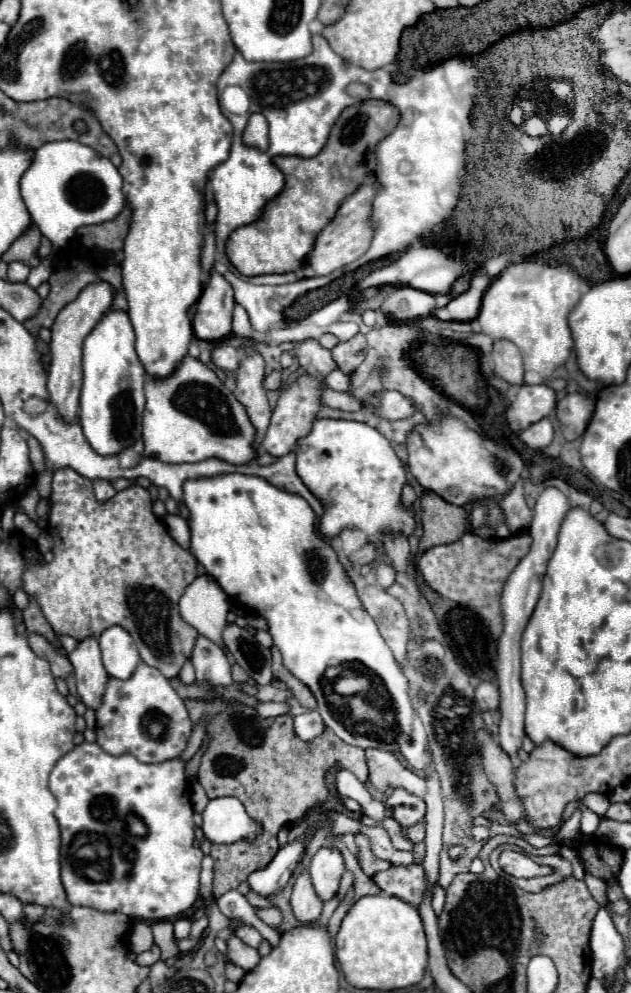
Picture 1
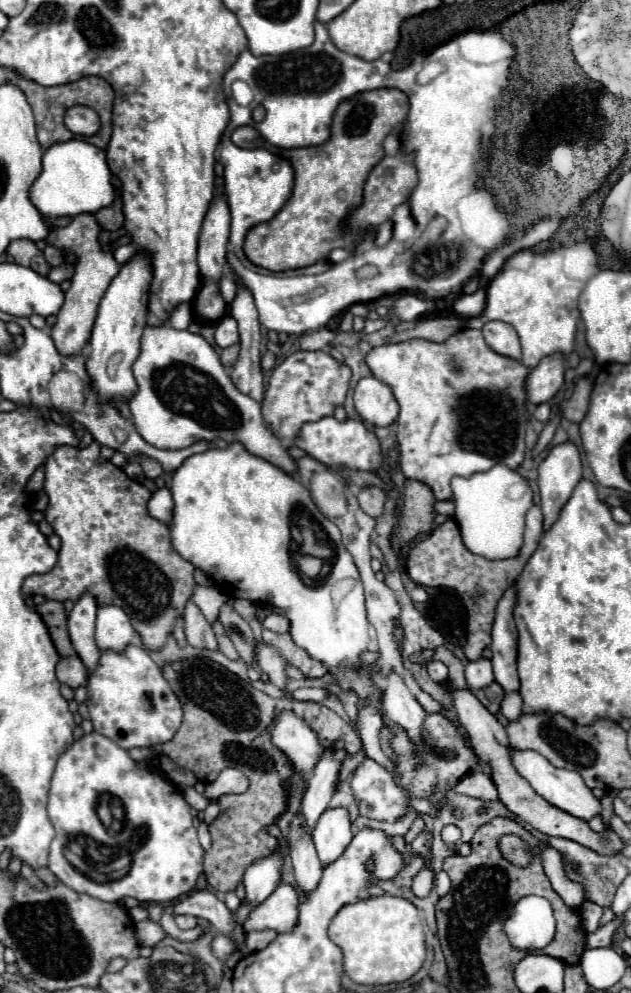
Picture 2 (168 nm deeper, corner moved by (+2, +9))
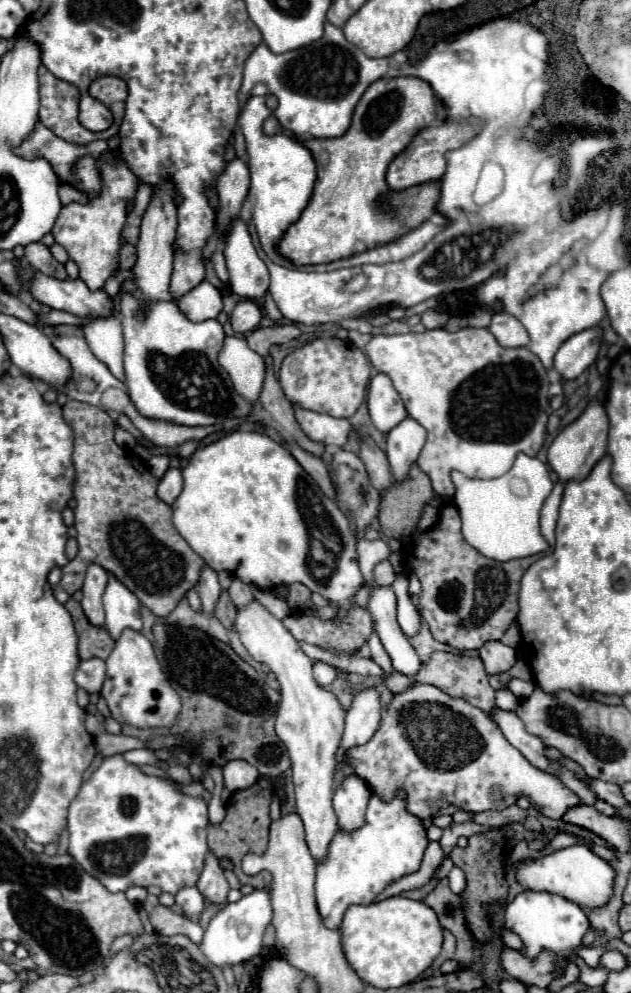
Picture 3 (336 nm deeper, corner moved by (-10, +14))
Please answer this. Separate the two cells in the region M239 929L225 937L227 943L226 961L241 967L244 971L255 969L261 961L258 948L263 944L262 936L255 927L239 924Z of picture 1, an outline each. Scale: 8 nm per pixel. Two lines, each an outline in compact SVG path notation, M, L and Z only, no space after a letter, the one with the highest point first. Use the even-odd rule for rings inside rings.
M239 924L239 929L233 929L233 934L243 940L247 946L253 947L253 949L258 949L263 944L262 936L255 927L250 927L250 925Z
M233 932L229 933L230 937L225 937L227 943L226 961L241 967L244 971L255 969L259 961L261 961L258 949L253 949L251 946L235 936Z

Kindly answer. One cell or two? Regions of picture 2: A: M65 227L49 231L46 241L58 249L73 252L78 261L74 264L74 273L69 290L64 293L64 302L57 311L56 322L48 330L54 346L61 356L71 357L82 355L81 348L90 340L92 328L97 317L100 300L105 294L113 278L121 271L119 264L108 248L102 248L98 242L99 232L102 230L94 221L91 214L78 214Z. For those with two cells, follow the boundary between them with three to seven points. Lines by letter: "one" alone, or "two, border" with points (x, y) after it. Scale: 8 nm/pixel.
A: one

